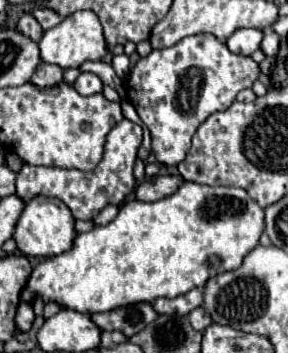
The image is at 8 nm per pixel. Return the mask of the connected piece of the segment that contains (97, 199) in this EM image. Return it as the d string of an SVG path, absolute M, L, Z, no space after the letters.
M121 120L109 134L105 142L105 154L99 166L91 172L81 170L63 170L63 168L45 168L45 166L31 166L23 164L23 168L17 174L17 196L27 202L35 196L51 196L63 200L71 214L79 220L93 220L105 206L115 204L119 206L127 194L135 188L133 178L133 164L137 160L137 150L141 146L141 126L133 124L131 120Z

